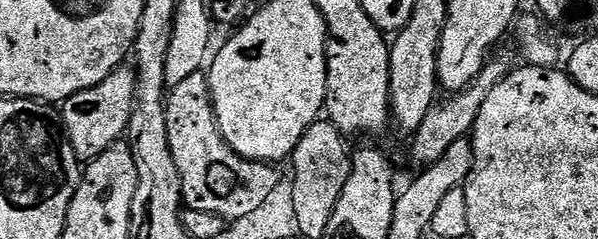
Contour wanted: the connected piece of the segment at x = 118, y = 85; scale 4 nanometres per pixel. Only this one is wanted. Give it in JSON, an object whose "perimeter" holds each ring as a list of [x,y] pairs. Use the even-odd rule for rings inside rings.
{"perimeter":[[[121,67],[102,79],[94,87],[69,97],[62,105],[64,131],[68,134],[70,147],[74,147],[77,162],[93,161],[106,147],[121,140],[127,134],[132,104],[136,102],[136,75],[131,68]]]}

